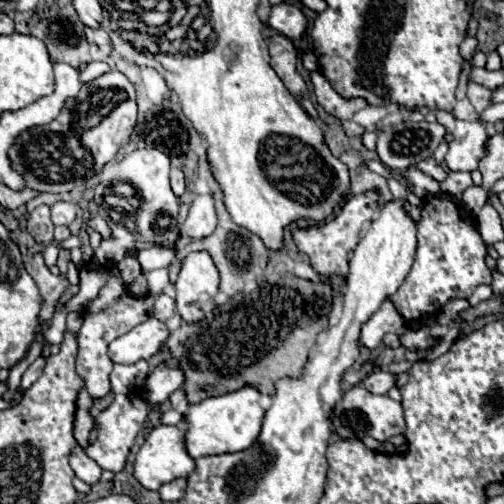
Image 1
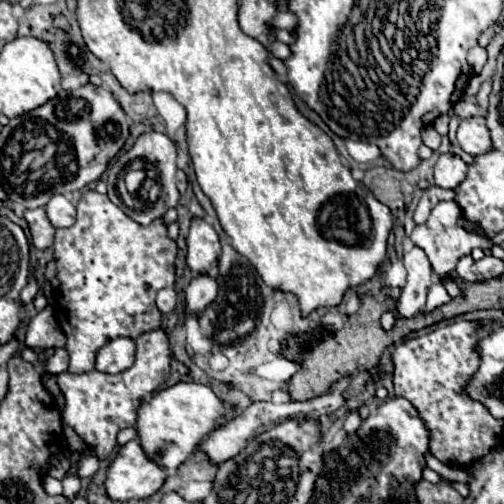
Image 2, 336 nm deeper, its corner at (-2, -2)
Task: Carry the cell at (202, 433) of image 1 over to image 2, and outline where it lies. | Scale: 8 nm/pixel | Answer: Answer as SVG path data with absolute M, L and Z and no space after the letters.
M177 382L151 396L149 402L141 402L137 408L135 430L149 460L153 460L163 470L173 470L183 464L201 444L201 440L213 430L213 418L223 414L233 414L233 410L225 408L225 404L209 386L197 382Z

